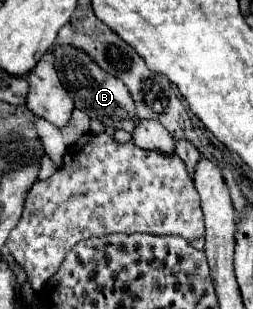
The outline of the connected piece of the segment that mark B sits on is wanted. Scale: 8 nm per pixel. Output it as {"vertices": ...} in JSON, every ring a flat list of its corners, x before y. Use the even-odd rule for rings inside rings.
{"vertices":[[60,45,60,49,52,51,52,63,56,67,58,77,62,79,62,85,68,89,70,99,74,101,74,107,82,109,90,119,100,119,106,127,112,129,122,129,122,131,132,131,136,125,136,115,134,115,134,103,124,87,124,83,112,75,108,75,104,69,98,67,90,55,82,53,82,49,74,49,70,45]]}

